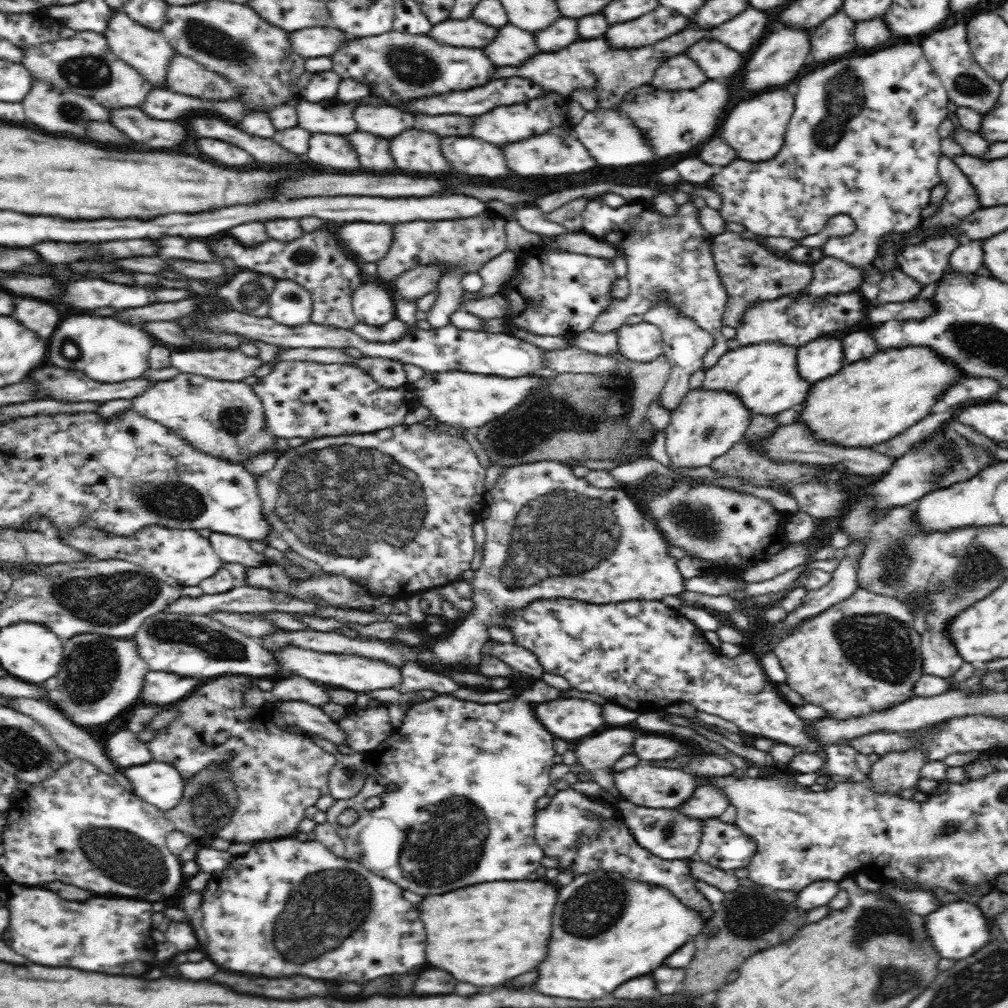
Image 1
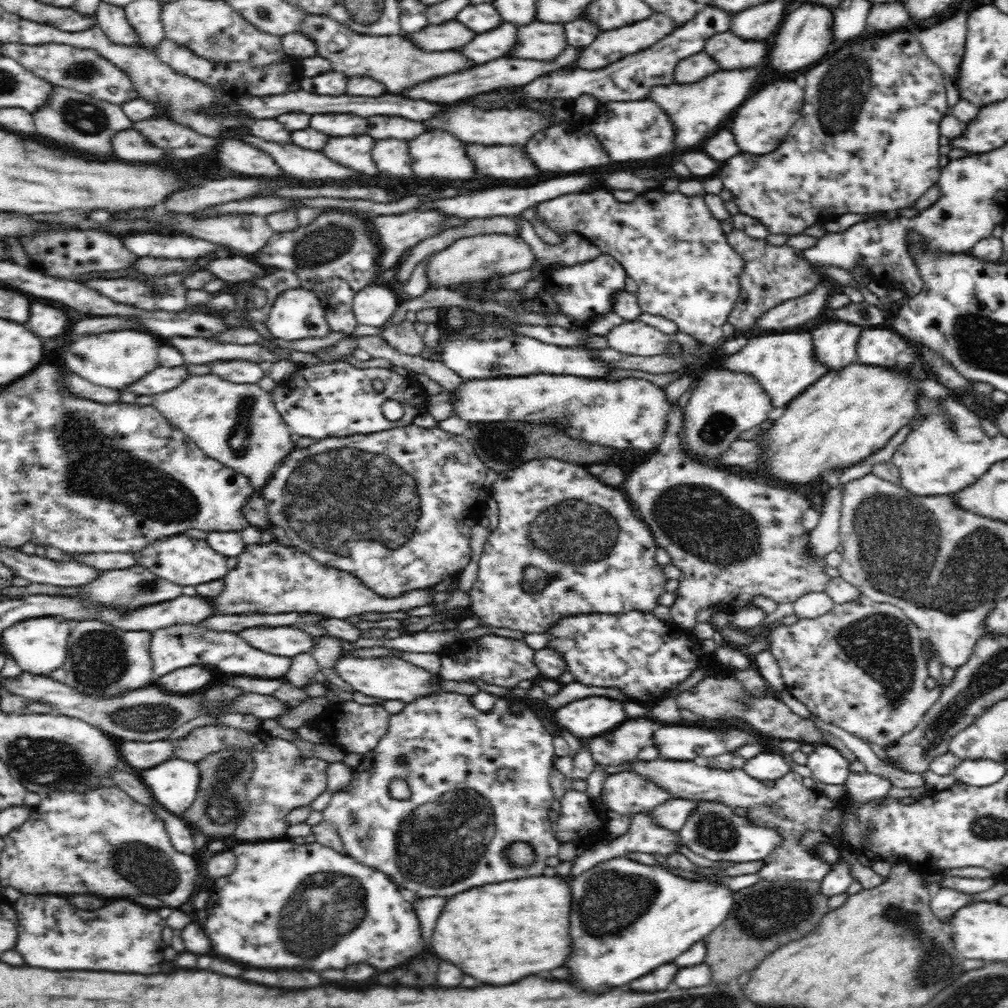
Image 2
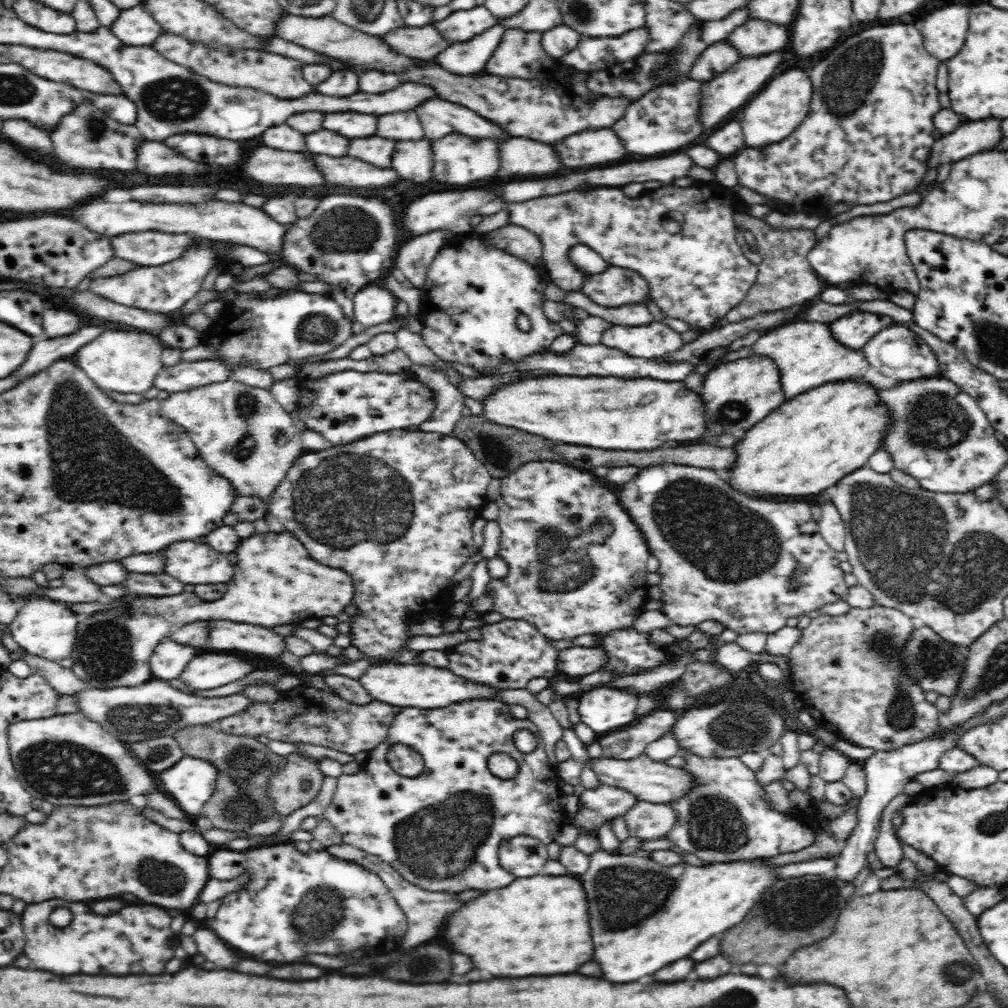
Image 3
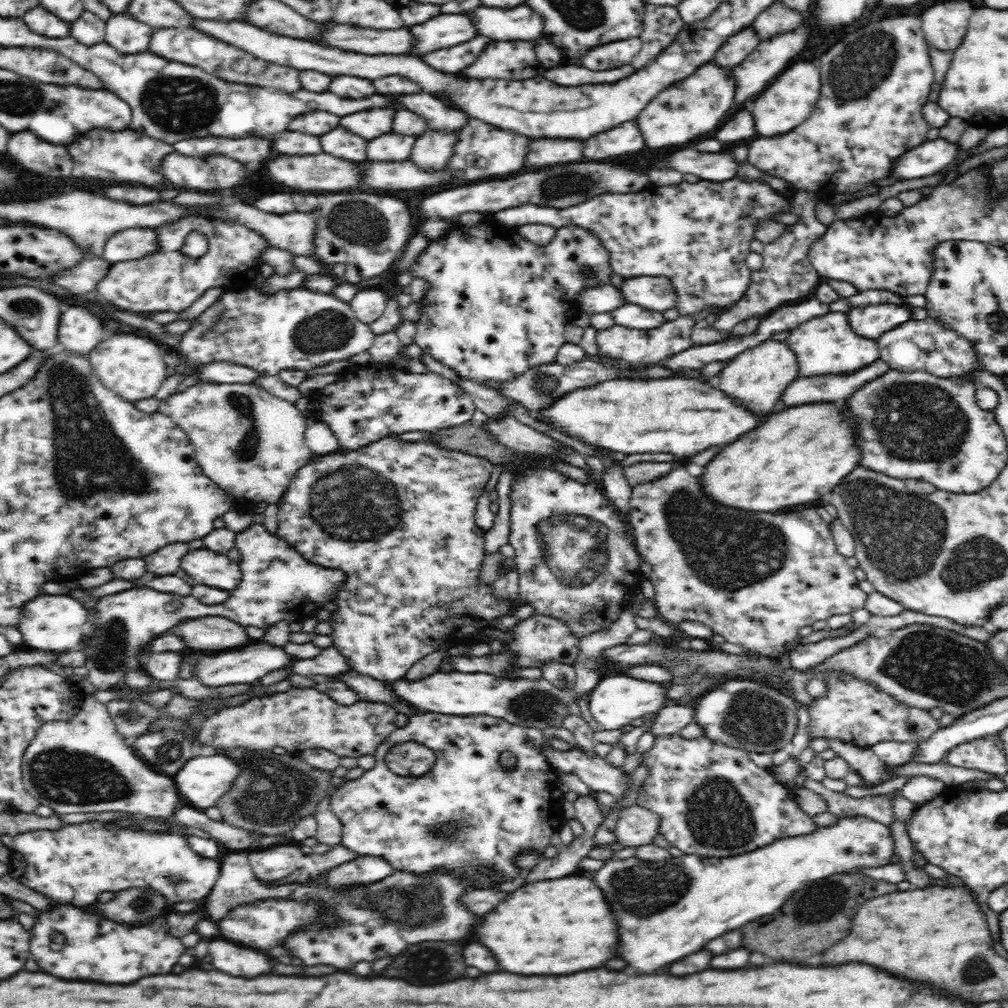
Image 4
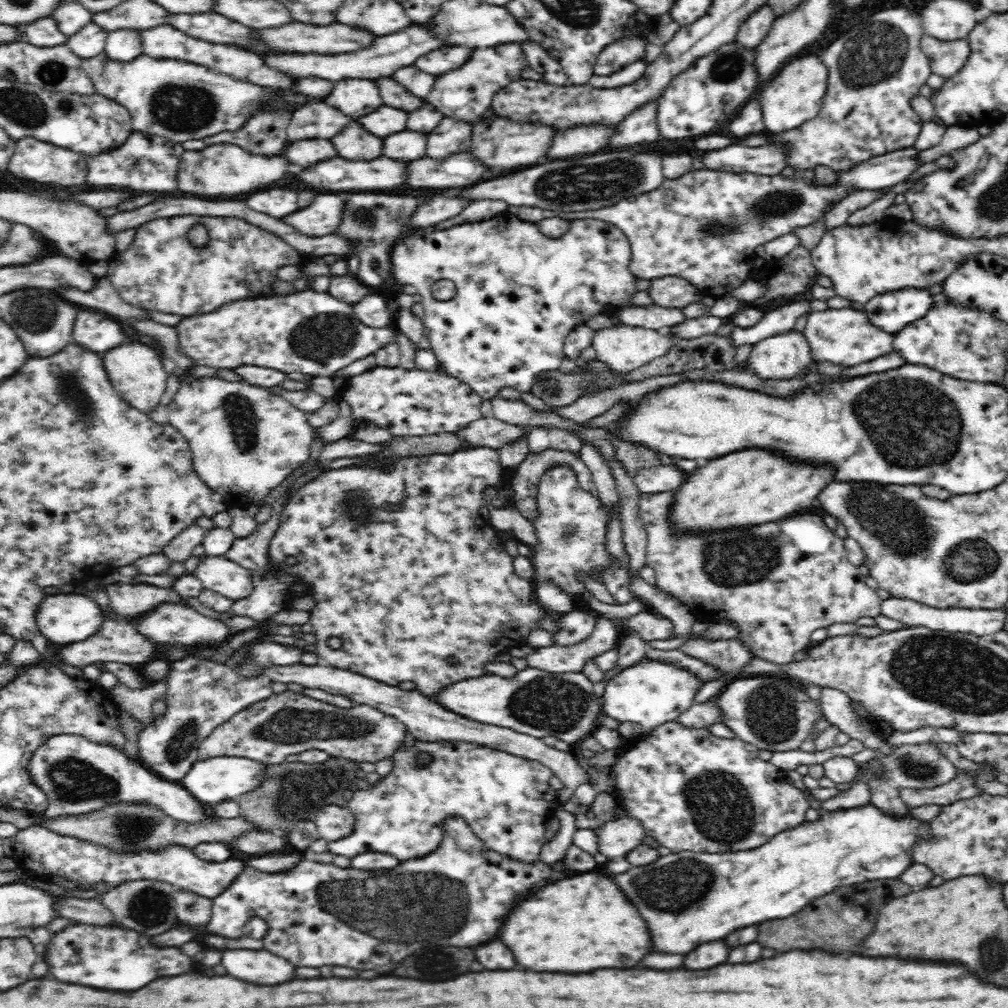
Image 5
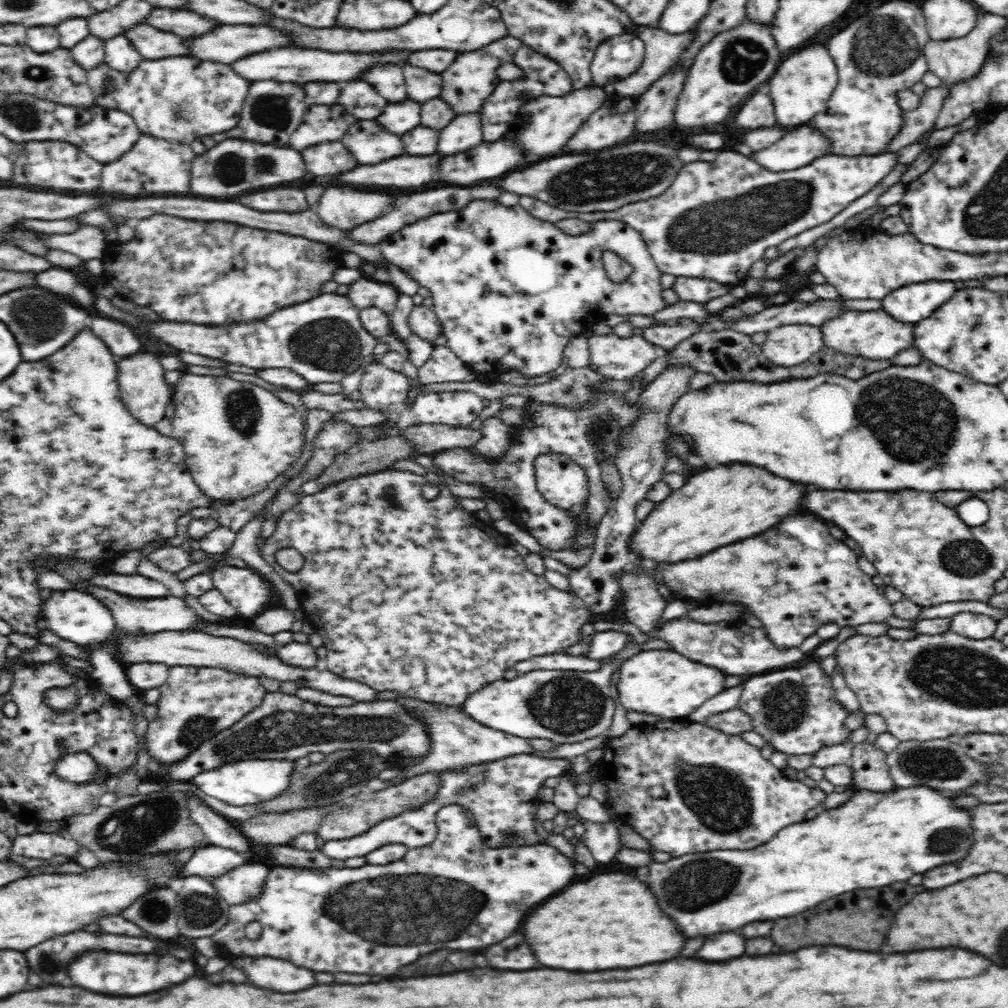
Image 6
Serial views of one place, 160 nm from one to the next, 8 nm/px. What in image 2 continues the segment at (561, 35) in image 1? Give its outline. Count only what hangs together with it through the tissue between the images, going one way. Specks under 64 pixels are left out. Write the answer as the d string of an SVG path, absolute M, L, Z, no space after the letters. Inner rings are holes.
M534 21L530 26L518 26L518 46L510 52L512 58L524 60L554 60L566 48L562 24Z

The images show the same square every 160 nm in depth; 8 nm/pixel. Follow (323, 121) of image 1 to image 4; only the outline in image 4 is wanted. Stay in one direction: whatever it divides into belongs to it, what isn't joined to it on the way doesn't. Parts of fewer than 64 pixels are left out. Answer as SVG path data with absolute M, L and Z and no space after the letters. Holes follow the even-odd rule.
M372 108L372 110L344 116L340 120L340 126L344 126L346 130L350 130L366 140L372 140L372 138L392 130L394 114L396 114L396 110L390 110L390 108Z

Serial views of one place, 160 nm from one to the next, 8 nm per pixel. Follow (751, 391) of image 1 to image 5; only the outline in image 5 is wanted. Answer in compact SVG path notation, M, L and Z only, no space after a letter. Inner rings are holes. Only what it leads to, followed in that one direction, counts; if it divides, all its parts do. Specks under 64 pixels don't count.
M840 308L828 309L825 312L810 312L800 324L804 337L810 343L813 361L830 362L832 365L854 367L877 360L894 352L894 334L886 334L884 330L874 328L868 314L864 311Z

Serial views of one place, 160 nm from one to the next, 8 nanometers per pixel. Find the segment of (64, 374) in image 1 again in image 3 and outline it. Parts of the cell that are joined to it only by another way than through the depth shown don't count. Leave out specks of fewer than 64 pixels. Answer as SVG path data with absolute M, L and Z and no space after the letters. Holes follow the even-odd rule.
M218 359L182 362L162 368L155 378L155 386L175 393L232 379L232 374L234 370Z

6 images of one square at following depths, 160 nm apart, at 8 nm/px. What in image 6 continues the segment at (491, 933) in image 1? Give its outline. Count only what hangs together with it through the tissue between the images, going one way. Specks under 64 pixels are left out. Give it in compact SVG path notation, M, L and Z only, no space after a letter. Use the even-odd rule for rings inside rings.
M598 874L588 882L568 886L538 906L524 922L522 932L542 966L582 972L670 960L686 944L674 920L662 914L648 884L628 874Z

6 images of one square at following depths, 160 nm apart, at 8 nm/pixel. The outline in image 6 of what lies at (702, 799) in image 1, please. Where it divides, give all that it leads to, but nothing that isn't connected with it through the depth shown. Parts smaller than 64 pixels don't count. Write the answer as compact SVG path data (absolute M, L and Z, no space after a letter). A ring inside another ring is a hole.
M590 821L585 823L586 833L582 840L590 849L594 859L601 866L612 862L616 852L622 849L620 834L613 822L598 824Z

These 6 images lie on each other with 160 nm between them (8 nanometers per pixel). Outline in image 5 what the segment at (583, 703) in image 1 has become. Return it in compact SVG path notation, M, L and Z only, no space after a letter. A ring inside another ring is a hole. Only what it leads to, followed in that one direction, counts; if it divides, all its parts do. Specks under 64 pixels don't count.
M642 658L607 681L603 693L603 714L620 722L638 722L642 726L642 734L648 734L656 726L676 721L692 707L696 703L696 694L705 683L683 666ZM578 805L575 812L564 811L563 808L554 812L560 820L560 827L556 835L544 843L541 848L539 858L541 858L542 862L551 865L556 860L560 861L562 859L562 856L566 854L566 850L568 850L568 846L572 844L574 833L578 830L576 816L585 815L589 809L589 806Z

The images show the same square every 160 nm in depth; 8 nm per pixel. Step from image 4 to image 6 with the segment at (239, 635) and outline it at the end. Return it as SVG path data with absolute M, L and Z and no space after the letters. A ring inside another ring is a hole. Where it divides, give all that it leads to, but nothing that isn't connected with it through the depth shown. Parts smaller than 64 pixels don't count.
M88 580L81 581L80 583L84 589L82 592L92 593L111 610L117 628L122 628L122 630L131 632L131 634L150 634L150 632L162 630L190 630L192 624L200 619L196 611L188 607L186 601L182 600L182 597L169 594L164 598L134 598L132 600L132 598L118 594L118 592L114 594L114 592L110 592L110 590L103 586L91 584Z

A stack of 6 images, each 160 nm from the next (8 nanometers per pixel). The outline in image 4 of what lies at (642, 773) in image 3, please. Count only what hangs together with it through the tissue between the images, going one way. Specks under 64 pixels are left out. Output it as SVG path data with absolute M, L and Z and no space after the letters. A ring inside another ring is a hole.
M547 743L538 746L538 753L544 755L558 774L572 774L580 778L592 792L608 792L615 799L622 799L631 782L622 775L620 767L614 767L599 755L590 757L579 748L569 751L556 750Z

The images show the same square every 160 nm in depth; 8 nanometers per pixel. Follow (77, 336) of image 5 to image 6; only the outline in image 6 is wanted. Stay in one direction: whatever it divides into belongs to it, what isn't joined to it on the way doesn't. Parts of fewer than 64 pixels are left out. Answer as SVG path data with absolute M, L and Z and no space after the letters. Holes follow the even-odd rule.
M97 317L92 320L90 328L92 328L94 335L104 340L112 354L116 354L116 356L130 357L142 350L142 342L134 334L134 330L120 324L120 322Z

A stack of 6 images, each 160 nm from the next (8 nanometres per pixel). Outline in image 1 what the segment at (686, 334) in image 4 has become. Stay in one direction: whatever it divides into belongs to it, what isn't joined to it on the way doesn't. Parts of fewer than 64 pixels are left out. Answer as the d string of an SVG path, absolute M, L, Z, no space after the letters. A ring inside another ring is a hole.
M648 322L618 328L617 343L622 358L636 363L651 362L664 353L662 330Z

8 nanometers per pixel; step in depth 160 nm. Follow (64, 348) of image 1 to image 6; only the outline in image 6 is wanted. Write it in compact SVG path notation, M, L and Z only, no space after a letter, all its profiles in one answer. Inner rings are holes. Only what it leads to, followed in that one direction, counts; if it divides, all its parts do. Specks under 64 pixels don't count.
M136 354L136 356L124 357L118 362L118 384L122 402L126 411L138 419L141 424L155 428L166 414L166 406L172 402L172 386L164 379L164 368L152 354Z

